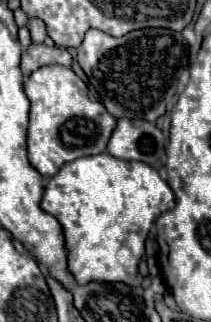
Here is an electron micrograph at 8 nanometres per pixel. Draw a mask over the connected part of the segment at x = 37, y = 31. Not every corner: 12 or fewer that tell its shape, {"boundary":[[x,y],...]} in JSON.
{"boundary":[[30,19],[28,29],[34,43],[44,43],[46,25],[42,19]]}

